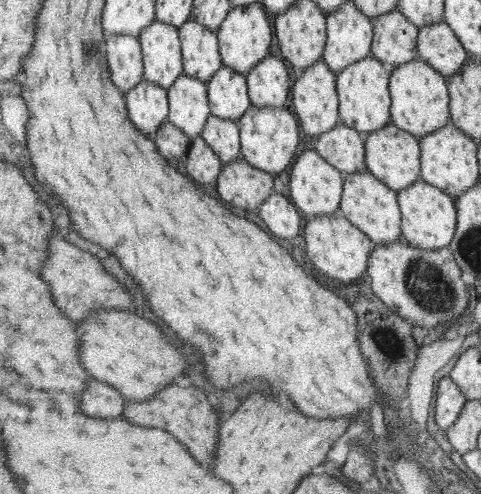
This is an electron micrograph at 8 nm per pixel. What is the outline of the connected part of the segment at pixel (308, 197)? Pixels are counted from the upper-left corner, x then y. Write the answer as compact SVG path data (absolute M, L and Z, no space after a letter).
M310 144L299 154L299 159L295 160L291 167L291 178L289 179L289 195L294 200L295 207L303 211L307 217L334 214L339 207L341 199L341 187L343 187L343 177L338 168L327 163L323 156L320 156Z

